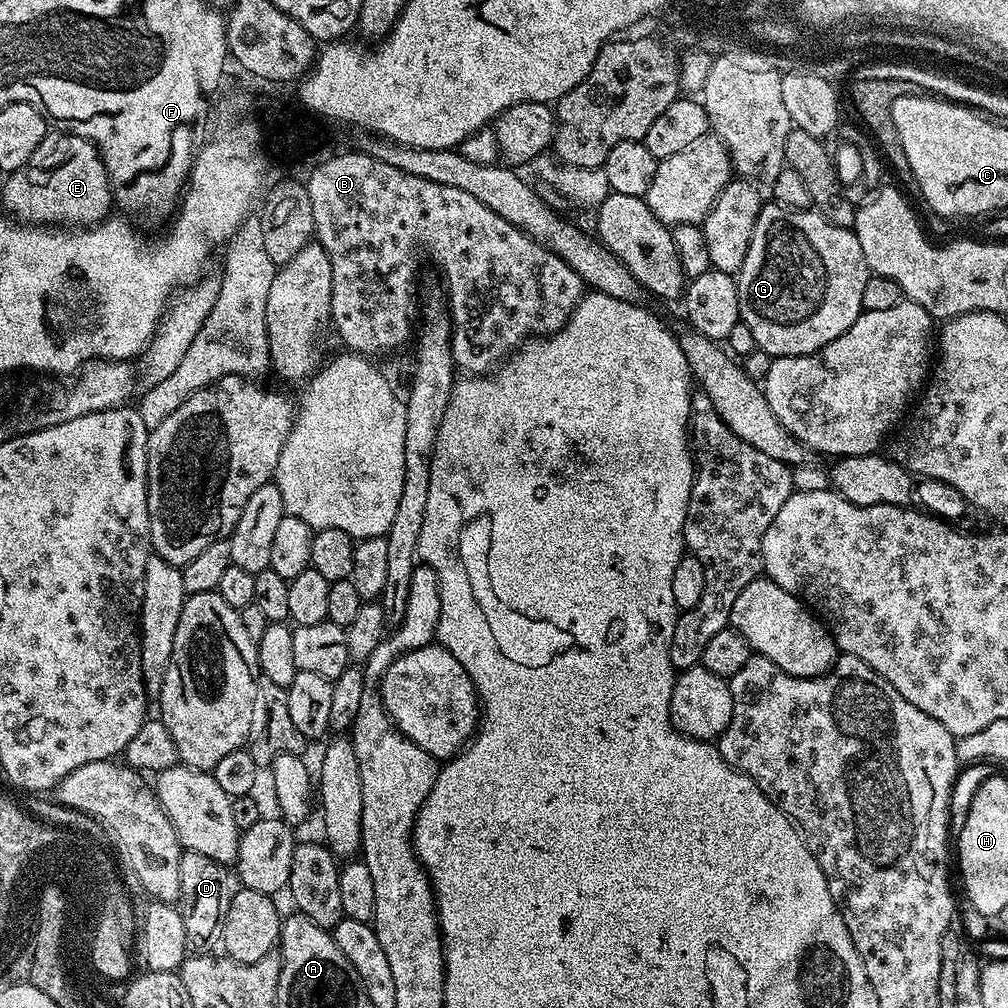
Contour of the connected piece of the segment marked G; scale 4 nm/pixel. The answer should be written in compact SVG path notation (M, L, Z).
M768 202L761 207L758 222L754 222L754 234L750 238L750 250L746 250L746 262L742 262L740 271L735 273L736 289L738 290L738 306L743 324L750 326L750 334L754 334L754 342L759 351L773 358L778 356L811 356L819 352L822 346L834 342L864 311L862 306L862 290L869 278L868 263L862 254L862 246L858 246L855 231L842 226L834 226L825 216L815 210L793 210L784 205Z

